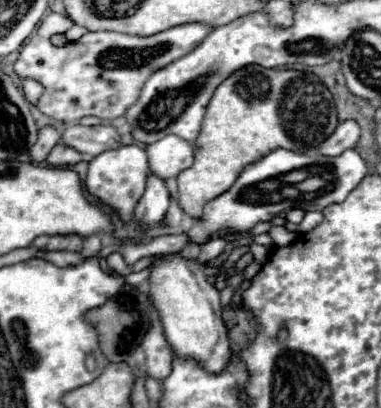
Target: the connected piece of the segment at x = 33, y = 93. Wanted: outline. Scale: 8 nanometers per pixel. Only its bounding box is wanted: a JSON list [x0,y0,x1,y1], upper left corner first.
[22,79,44,103]

